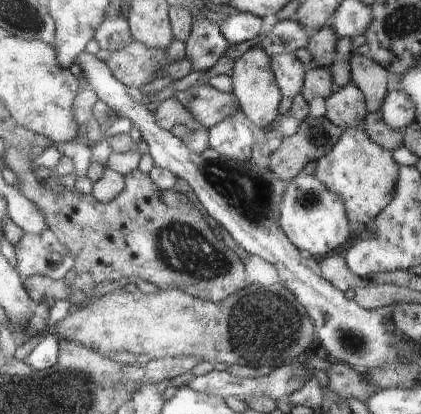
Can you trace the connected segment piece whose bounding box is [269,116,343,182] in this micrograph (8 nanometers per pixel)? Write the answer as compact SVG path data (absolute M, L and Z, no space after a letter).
M307 116L299 124L296 134L284 137L281 146L277 150L272 151L269 156L269 169L280 180L290 182L292 178L297 177L301 173L306 164L316 162L319 158L328 154L335 147L337 141L340 140L342 132L342 127L337 127L325 116Z

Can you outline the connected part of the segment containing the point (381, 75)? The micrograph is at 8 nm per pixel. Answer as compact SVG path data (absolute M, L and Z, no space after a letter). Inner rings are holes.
M353 53L350 58L350 72L351 82L360 89L365 98L367 112L380 111L384 97L388 94L388 71L366 55Z

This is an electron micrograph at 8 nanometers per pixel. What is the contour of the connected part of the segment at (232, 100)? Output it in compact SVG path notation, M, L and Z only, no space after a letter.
M206 83L203 86L200 86L198 90L193 94L193 96L187 96L192 102L190 102L190 112L200 123L211 128L222 124L224 120L228 118L234 118L234 112L240 110L240 104L238 104L237 98L234 96L234 93L221 92L212 88L210 84Z

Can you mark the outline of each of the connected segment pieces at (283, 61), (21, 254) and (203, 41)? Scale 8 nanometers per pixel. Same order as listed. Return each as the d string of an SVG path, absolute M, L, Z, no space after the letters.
M292 53L271 56L270 62L273 73L277 77L278 86L282 87L282 96L294 100L304 86L306 68L302 61Z
M52 228L40 236L26 233L13 247L17 269L25 281L38 275L54 280L66 279L78 264L76 256Z
M207 16L206 20L195 18L194 30L188 41L187 58L194 62L195 71L208 72L231 45L222 28L214 25Z

